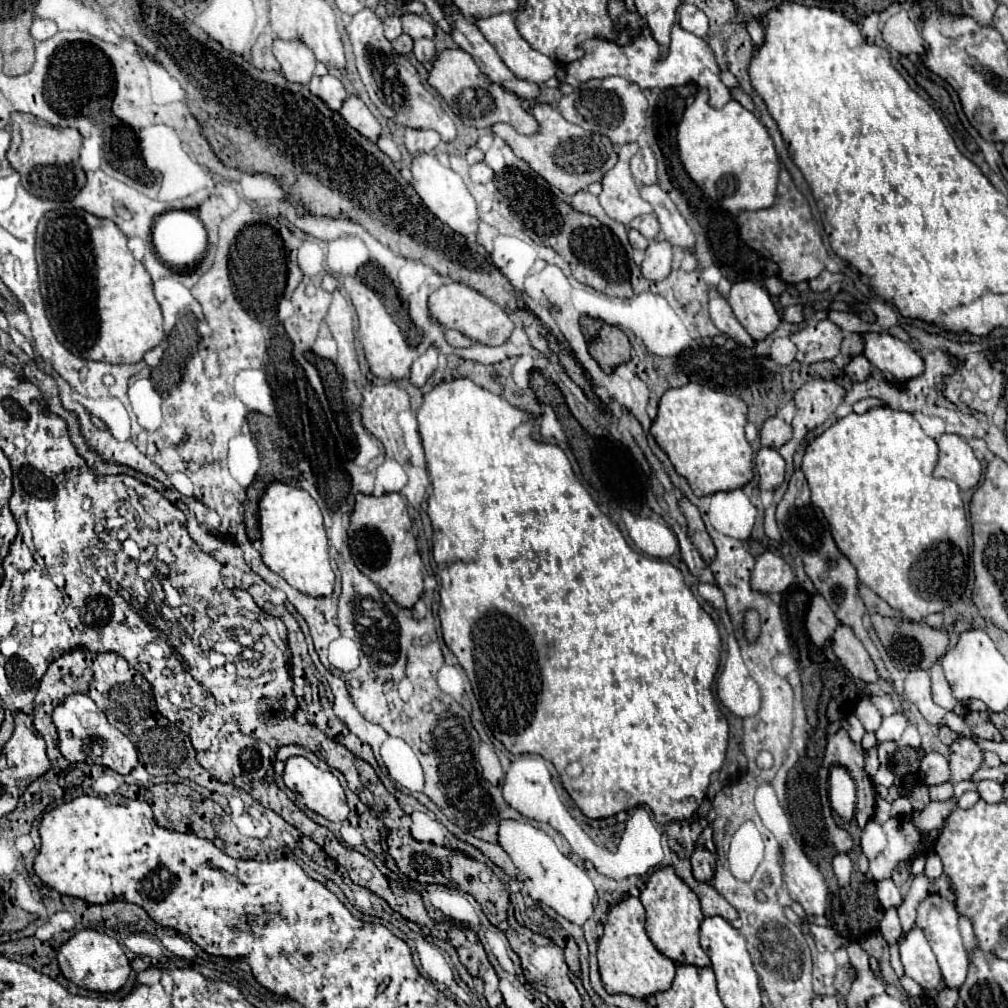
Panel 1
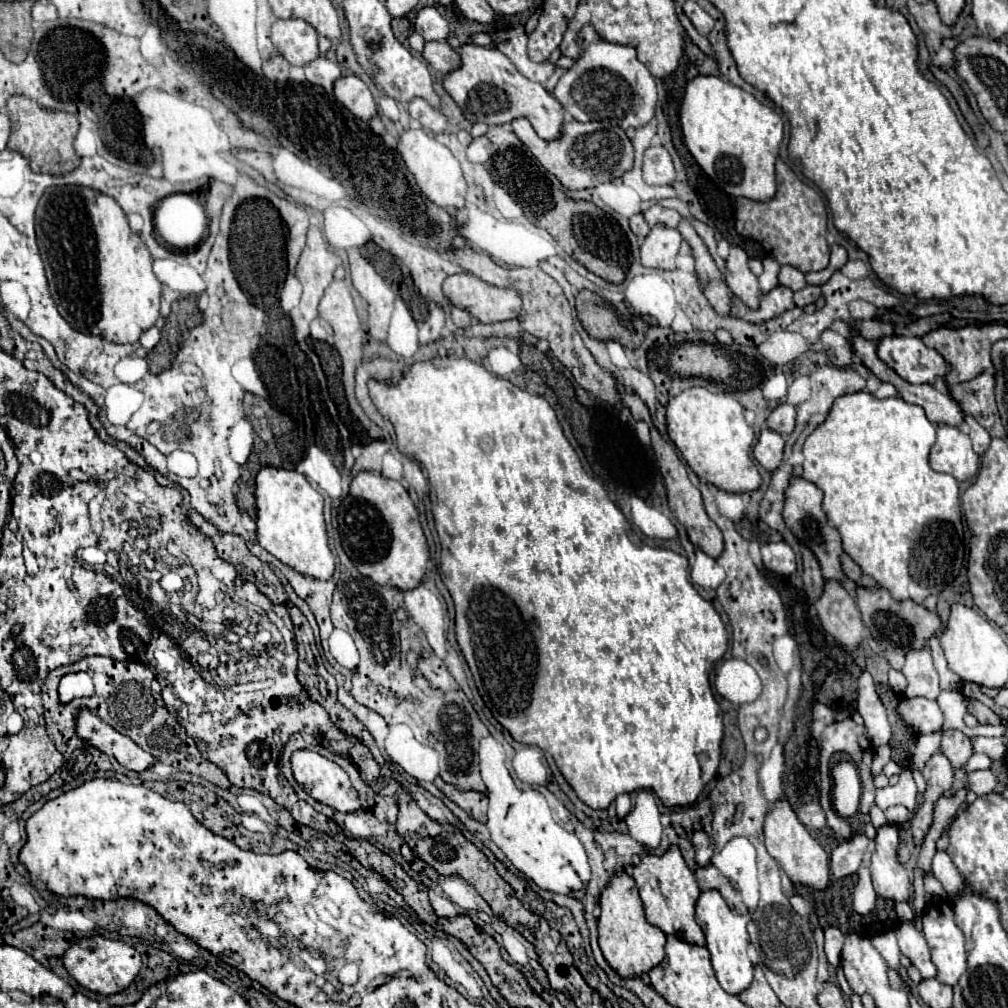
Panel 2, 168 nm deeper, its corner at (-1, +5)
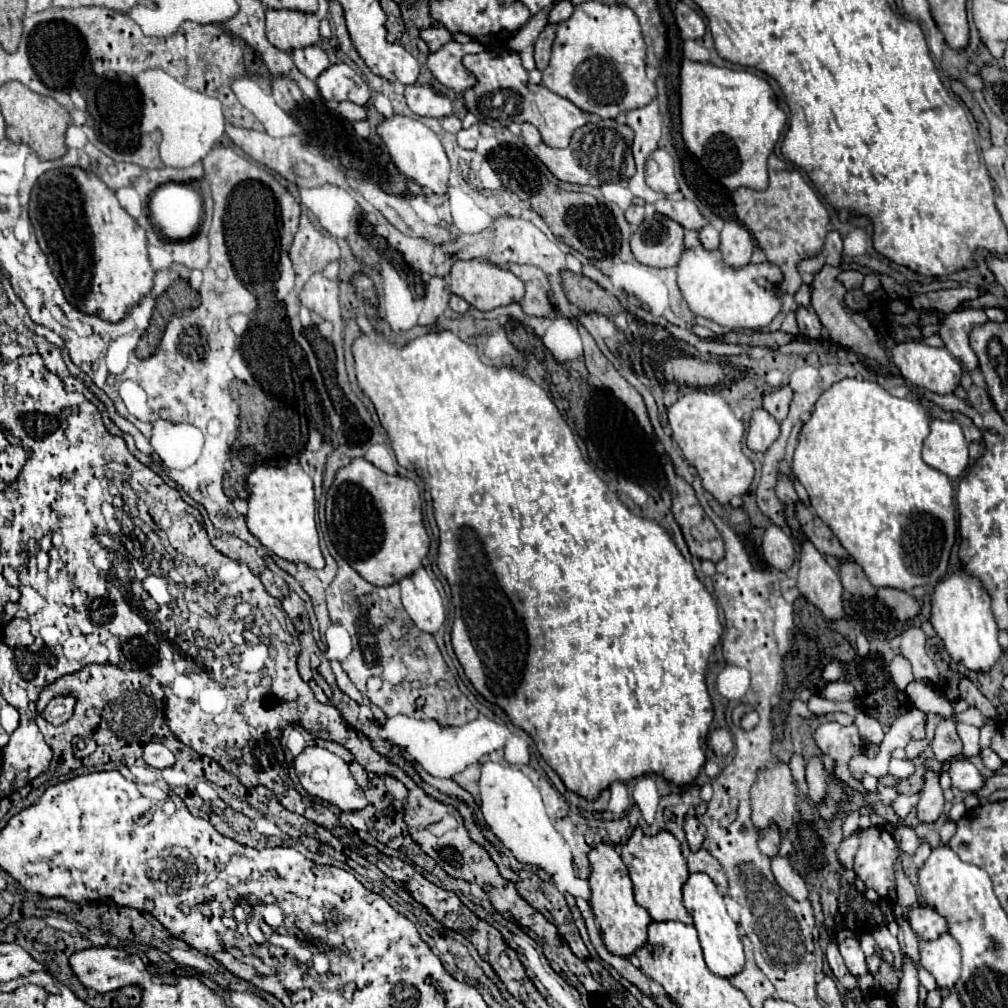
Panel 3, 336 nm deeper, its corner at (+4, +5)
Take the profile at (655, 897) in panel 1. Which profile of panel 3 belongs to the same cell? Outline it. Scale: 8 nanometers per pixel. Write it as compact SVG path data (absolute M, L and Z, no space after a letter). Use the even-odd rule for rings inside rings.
M635 829L629 841L621 847L621 859L631 875L635 901L647 909L653 921L681 921L693 925L693 919L683 905L683 885L689 879L687 861L681 855L679 841L671 833L659 831L655 837L645 837L641 829Z

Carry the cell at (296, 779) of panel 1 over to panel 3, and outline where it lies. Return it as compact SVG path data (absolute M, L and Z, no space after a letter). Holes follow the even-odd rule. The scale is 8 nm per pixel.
M317 745L313 747L307 747L301 755L295 757L293 761L295 765L295 771L297 771L297 777L303 785L303 789L313 795L313 797L319 797L335 807L339 807L341 811L355 811L355 809L363 809L367 805L365 801L365 795L361 793L359 785L355 783L353 775L349 773L349 767L345 765L345 761L337 755L333 755L331 751L327 749L321 749Z

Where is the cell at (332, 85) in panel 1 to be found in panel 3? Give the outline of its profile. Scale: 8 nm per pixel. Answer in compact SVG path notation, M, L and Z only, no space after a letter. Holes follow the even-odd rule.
M317 45L305 47L305 49L297 49L291 55L293 55L293 61L295 61L297 69L305 77L309 77L311 81L315 81L331 65L327 53L321 47L317 47Z

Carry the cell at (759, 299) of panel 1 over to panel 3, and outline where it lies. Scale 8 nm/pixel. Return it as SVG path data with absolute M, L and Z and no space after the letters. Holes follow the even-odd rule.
M739 221L725 223L725 227L721 229L719 251L721 251L725 265L729 265L733 269L741 269L751 261L753 243L751 243L751 235L743 223L739 223Z

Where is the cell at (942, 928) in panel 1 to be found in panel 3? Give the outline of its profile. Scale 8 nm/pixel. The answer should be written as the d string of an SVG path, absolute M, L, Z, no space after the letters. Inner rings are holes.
M941 933L935 941L919 941L921 967L925 967L941 989L951 989L961 975L961 953L951 933Z

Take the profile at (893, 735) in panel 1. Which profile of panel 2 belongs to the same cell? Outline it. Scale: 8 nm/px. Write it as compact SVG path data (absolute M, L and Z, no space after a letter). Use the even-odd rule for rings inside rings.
M924 697L902 699L898 705L898 713L904 719L904 723L910 725L918 733L942 731L944 715L936 701L930 701Z

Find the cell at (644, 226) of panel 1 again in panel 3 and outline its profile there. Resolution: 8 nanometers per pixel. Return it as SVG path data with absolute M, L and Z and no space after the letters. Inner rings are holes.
M661 199L655 203L655 211L677 221L683 229L699 229L705 225L705 219L701 217L697 205L687 199L681 199L681 201Z

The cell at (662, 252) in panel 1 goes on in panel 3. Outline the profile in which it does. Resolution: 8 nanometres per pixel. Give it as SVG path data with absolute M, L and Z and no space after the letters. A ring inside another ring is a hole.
M651 213L633 233L631 253L649 267L675 267L683 251L683 233L673 219Z

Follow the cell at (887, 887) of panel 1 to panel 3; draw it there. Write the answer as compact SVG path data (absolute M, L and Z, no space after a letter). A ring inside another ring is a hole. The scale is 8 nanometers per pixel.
M899 917L897 919L897 925L899 925L899 945L901 949L913 959L913 961L919 961L919 951L917 951L917 935L913 933L911 925L909 925L909 919L907 917Z

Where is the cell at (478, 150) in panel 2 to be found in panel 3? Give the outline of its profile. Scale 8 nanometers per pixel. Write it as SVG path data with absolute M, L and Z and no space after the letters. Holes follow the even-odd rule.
M473 125L469 129L461 129L461 133L457 133L457 143L467 149L467 151L473 151L477 147L477 141L479 141L481 133L479 133L479 127Z

